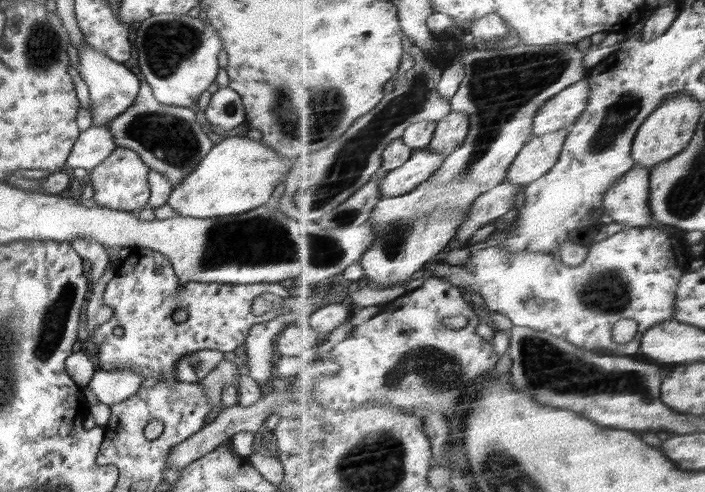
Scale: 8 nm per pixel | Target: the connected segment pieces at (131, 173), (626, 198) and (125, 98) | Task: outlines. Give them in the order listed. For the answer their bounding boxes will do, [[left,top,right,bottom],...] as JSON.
[[88,147,150,211],[605,167,655,228],[78,40,140,126]]

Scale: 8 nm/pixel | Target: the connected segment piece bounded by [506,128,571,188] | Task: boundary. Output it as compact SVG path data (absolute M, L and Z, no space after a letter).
M564 128L548 135L534 137L521 151L510 167L506 181L530 187L543 179L559 163L571 128Z

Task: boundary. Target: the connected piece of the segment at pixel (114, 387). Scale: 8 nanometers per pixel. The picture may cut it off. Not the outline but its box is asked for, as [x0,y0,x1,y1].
[88,368,144,406]

